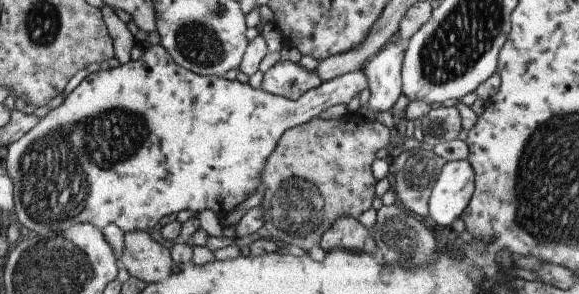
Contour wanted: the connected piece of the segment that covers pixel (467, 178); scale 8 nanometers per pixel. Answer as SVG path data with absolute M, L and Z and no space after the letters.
M450 161L436 175L428 197L428 215L434 223L450 227L462 215L474 193L474 169L466 161Z

